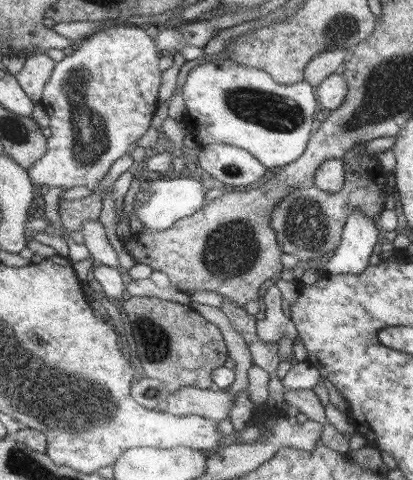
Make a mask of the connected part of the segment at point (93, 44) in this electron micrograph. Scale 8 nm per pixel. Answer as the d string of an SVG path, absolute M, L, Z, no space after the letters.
M116 25L109 29L102 29L102 31L94 31L91 36L84 38L83 43L74 50L71 55L64 56L64 58L56 62L55 68L51 71L51 76L48 77L48 85L44 86L42 99L38 102L42 109L47 112L49 117L49 129L51 131L50 137L47 139L47 153L41 159L32 164L32 168L28 173L32 176L32 183L38 185L48 185L56 187L64 187L70 189L77 185L84 185L89 190L93 190L95 185L108 173L110 165L119 157L122 157L130 146L135 143L139 137L142 137L149 131L150 117L156 109L156 95L160 89L160 69L158 69L158 57L156 57L156 49L152 39L140 29L140 27L126 27L125 25Z

